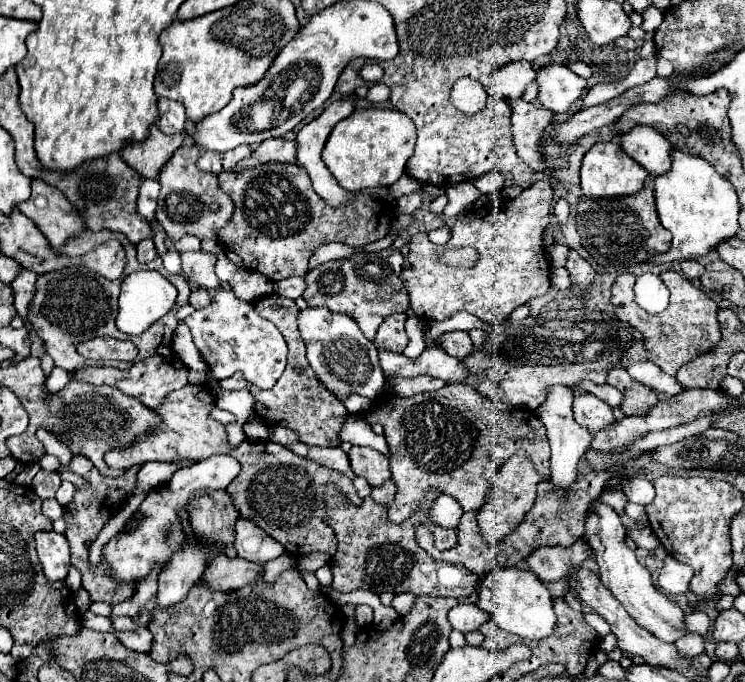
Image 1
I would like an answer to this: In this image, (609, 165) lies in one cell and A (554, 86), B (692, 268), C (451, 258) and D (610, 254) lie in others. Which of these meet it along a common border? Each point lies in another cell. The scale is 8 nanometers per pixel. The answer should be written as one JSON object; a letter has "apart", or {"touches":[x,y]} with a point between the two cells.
{"A":"apart","B":"apart","C":"apart","D":{"touches":[616,196]}}

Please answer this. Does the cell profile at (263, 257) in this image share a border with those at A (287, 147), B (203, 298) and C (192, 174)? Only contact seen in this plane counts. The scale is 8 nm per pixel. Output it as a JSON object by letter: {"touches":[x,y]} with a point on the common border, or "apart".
{"A":{"touches":[263,164]},"B":"apart","C":{"touches":[232,202]}}

